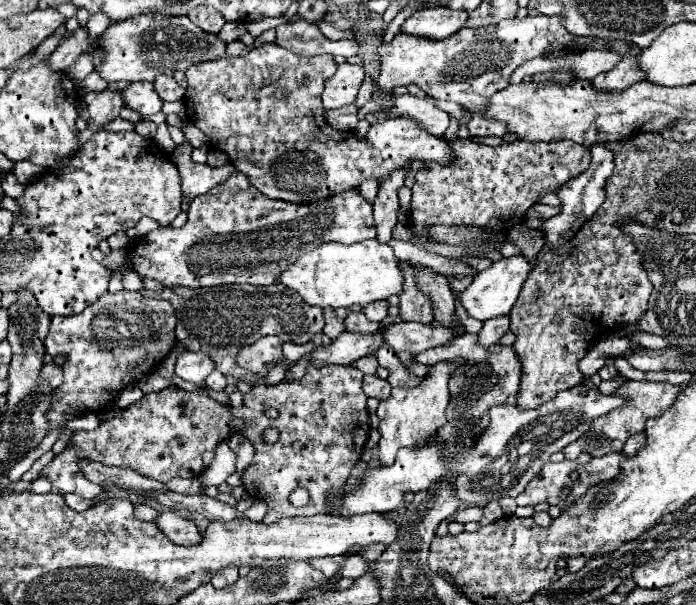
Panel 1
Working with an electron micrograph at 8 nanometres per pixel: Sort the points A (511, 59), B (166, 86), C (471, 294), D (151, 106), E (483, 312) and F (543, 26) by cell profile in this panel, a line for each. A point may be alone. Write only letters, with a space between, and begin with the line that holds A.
A F
B
C E
D

